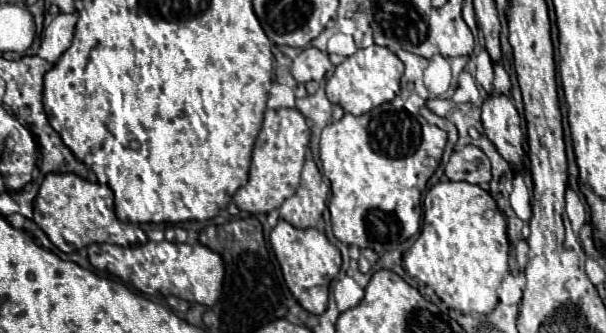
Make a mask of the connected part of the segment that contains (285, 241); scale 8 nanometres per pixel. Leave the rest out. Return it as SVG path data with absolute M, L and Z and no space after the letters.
M283 219L271 231L269 239L275 251L275 257L281 265L283 279L289 291L293 293L293 297L299 301L299 305L313 315L325 313L327 299L329 299L329 283L335 279L335 275L341 269L339 249L317 229L297 229Z

